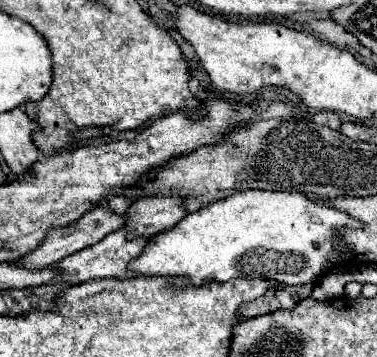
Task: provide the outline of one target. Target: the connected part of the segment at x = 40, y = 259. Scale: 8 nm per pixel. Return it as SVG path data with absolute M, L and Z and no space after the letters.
M106 206L92 208L80 220L76 220L76 224L72 222L72 224L68 224L68 228L52 228L52 232L48 232L48 236L44 238L44 242L34 252L28 252L28 254L24 254L24 258L18 258L18 262L24 268L46 268L46 266L52 266L58 260L62 260L62 258L66 258L66 256L70 256L70 254L86 248L86 246L96 244L98 240L102 240L112 230L120 230L122 224L124 224L124 216L114 214Z

